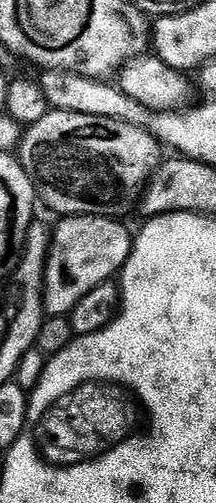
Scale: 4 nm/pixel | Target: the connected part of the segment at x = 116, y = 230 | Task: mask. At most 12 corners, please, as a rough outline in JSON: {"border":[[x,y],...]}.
{"border":[[106,214],[53,227],[43,310],[70,316],[112,282],[132,232]]}

